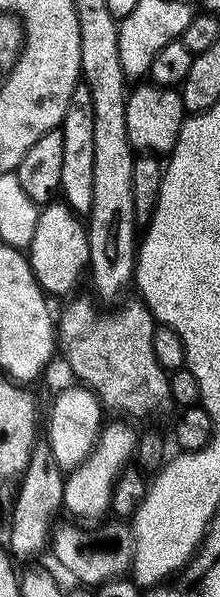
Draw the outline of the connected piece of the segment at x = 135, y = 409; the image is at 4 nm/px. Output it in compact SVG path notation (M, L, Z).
M74 295L66 303L70 304L61 316L59 312L55 324L60 355L65 355L70 370L78 376L76 379L98 397L102 409L111 410L113 414L134 418L170 407L170 373L161 368L159 358L155 358L153 335L158 325L144 300L126 299L112 310L102 310L88 295L81 295Z

